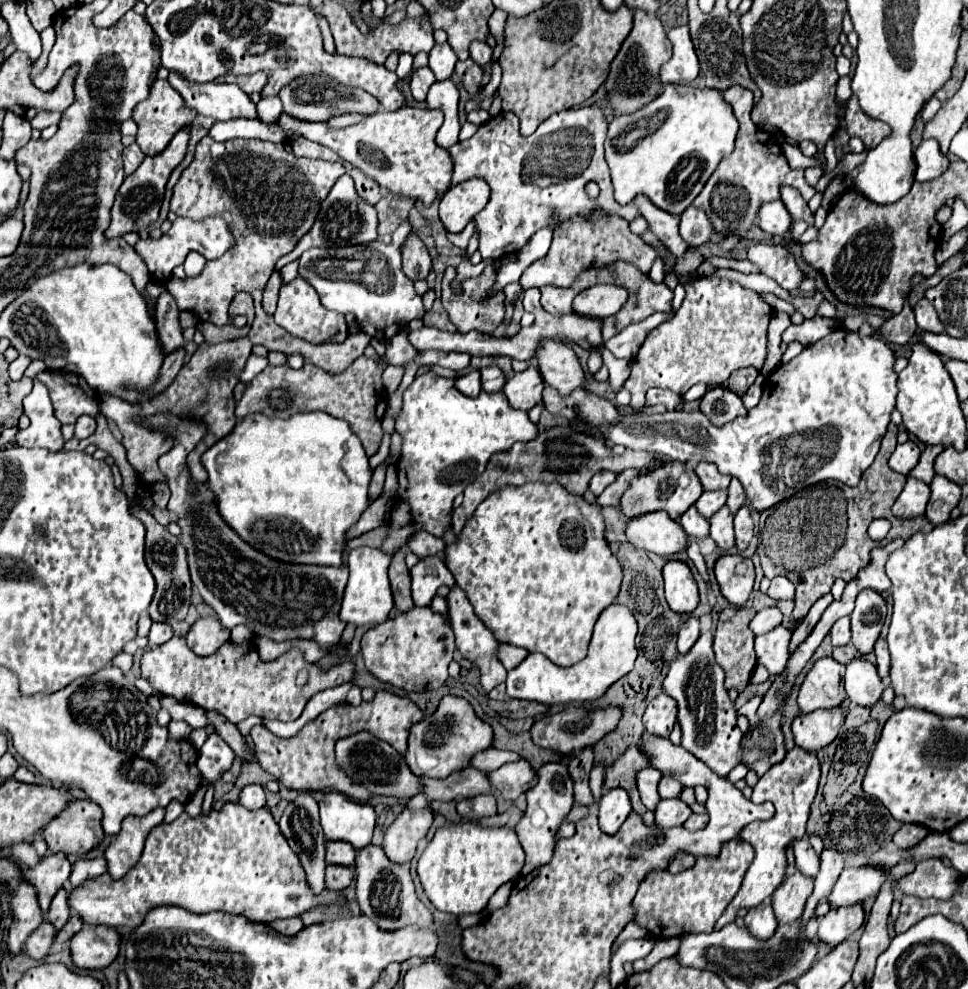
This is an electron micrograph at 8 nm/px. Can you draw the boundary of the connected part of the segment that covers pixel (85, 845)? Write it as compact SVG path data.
M72 799L60 815L56 815L44 829L42 837L52 853L64 851L84 855L96 847L102 837L102 809L90 799Z

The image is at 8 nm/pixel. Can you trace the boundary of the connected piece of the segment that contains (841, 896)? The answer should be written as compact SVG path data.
M858 867L844 869L828 895L828 903L832 907L850 907L866 901L868 897L878 895L880 885L888 877L886 871L878 867Z

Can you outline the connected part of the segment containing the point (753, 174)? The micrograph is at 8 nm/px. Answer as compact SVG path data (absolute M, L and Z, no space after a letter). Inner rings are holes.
M734 85L726 91L724 99L730 103L730 107L740 123L740 129L736 135L736 147L728 157L724 157L720 161L720 165L716 167L716 171L704 185L702 193L694 199L694 205L706 211L706 215L710 217L710 221L714 225L714 231L732 231L732 233L744 235L748 231L748 227L756 221L758 207L766 201L780 199L782 183L788 183L790 187L798 189L802 193L804 201L812 199L812 195L816 191L812 185L806 183L802 169L792 171L788 167L788 163L782 155L782 147L778 145L776 137L762 131L760 127L756 127L756 123L750 119L752 93L748 89Z

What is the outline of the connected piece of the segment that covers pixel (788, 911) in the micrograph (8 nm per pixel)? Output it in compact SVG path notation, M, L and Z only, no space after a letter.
M800 871L788 875L772 895L772 907L778 925L798 921L798 915L802 915L802 907L806 907L806 899L812 895L812 891L814 891L812 877L802 875Z

